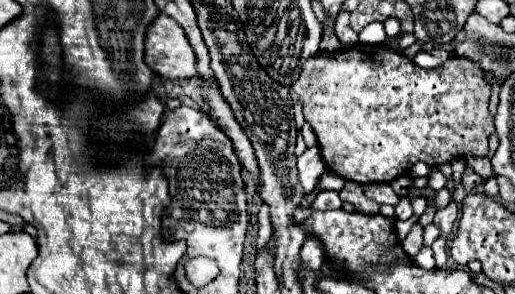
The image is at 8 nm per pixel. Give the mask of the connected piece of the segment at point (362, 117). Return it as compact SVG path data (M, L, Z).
M355 43L349 47L343 47L339 51L319 51L311 57L307 57L305 65L303 65L303 73L299 75L299 81L295 81L295 85L289 87L291 99L293 103L301 103L303 105L303 115L305 121L313 127L315 135L317 135L317 143L319 143L319 151L321 157L327 165L327 169L339 173L339 177L343 179L351 179L355 183L389 183L405 173L409 173L409 169L417 163L423 161L429 167L439 167L445 163L451 163L453 159L459 157L479 157L479 155L487 155L487 139L489 135L495 131L493 127L493 117L489 113L489 95L491 95L491 85L485 81L483 71L479 69L479 65L475 65L475 61L465 61L467 57L449 57L441 67L435 69L423 69L419 65L413 63L413 59L409 59L407 55L393 51L387 45L367 45L367 43Z

